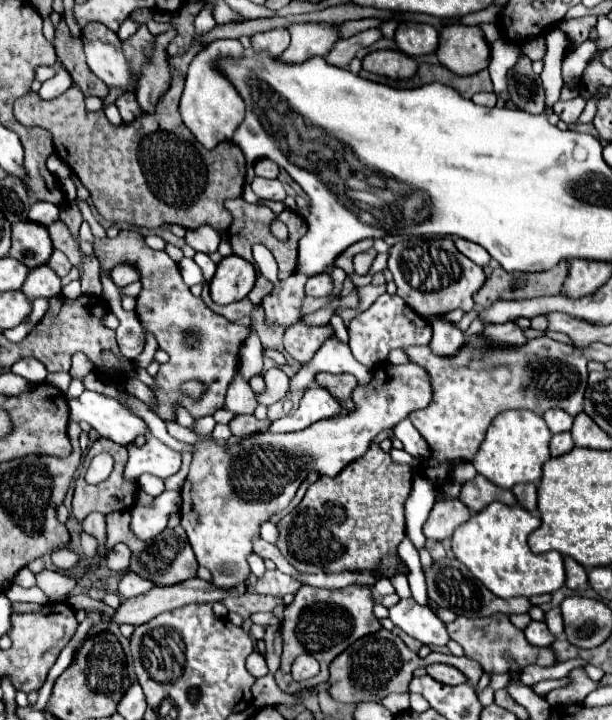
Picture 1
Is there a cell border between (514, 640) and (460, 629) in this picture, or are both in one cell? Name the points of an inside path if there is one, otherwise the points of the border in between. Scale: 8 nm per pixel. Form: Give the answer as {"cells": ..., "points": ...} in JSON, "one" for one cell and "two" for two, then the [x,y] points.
{"cells":"one","points":[[488,645]]}

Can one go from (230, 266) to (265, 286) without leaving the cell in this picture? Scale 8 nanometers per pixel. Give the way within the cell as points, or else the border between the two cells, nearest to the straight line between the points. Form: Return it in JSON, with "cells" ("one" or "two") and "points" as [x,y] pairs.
{"cells":"two","points":[[247,298],[247,296],[250,294],[250,291],[254,288],[257,279],[257,270]]}

